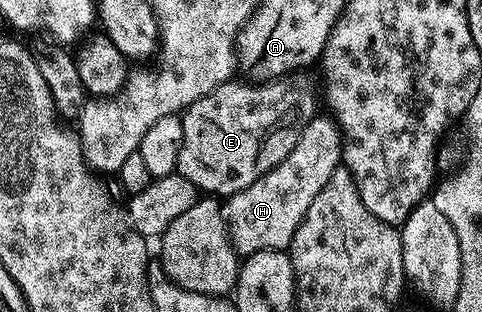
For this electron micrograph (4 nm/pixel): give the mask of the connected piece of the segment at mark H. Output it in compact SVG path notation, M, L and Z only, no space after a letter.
M318 117L310 120L302 130L297 145L283 158L283 162L279 162L279 166L275 166L270 172L263 174L255 182L251 182L251 186L247 186L247 190L239 190L224 201L225 227L229 230L229 239L232 241L234 249L242 257L250 256L252 252L259 250L288 249L295 230L303 222L311 202L315 202L315 194L319 194L319 190L323 190L323 186L327 186L331 174L342 163L341 142L339 129L332 119Z

